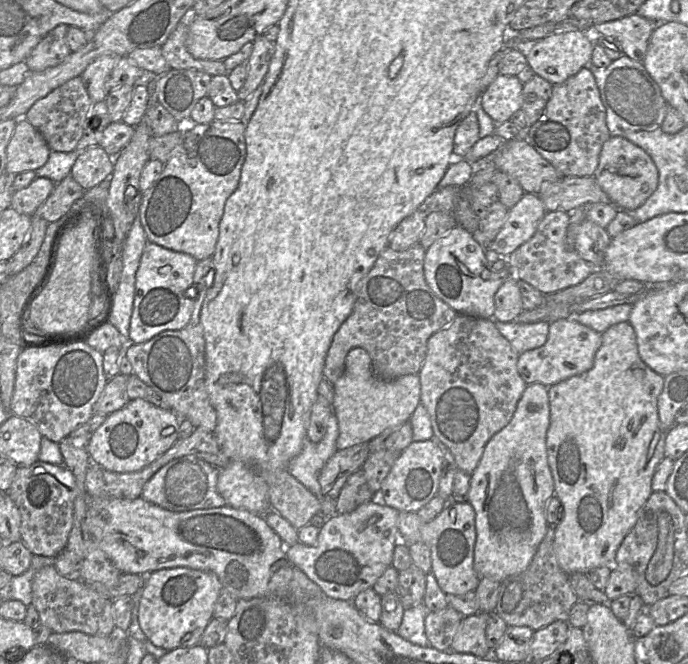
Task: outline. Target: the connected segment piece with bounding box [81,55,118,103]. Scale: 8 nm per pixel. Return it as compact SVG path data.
M112 55L99 56L81 74L83 83L93 103L106 99L108 94L106 81L113 70L117 58Z

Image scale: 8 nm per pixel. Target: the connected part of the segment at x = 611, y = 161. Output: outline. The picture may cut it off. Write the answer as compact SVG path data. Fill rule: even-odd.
M611 136L604 143L593 177L608 195L611 204L627 212L640 207L658 186L658 170L652 158L642 148L621 136Z

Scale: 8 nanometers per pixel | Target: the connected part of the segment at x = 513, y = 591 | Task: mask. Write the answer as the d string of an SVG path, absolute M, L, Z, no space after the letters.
M549 525L528 568L501 582L494 612L508 626L526 626L536 631L555 621L568 622L570 610L577 601L568 574L558 565L554 551L554 526Z

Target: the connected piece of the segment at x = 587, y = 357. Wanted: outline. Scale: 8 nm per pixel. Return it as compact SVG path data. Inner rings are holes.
M571 318L559 319L550 323L548 338L543 346L519 354L517 370L527 385L541 383L550 387L591 369L601 343L602 333Z

